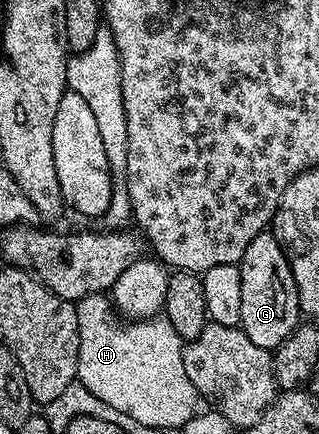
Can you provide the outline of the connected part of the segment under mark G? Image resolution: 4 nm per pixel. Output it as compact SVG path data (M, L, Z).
M266 231L251 239L239 264L243 279L243 315L239 327L247 335L247 339L255 343L255 347L275 351L303 321L295 275L291 275L291 263L276 237L272 232Z

